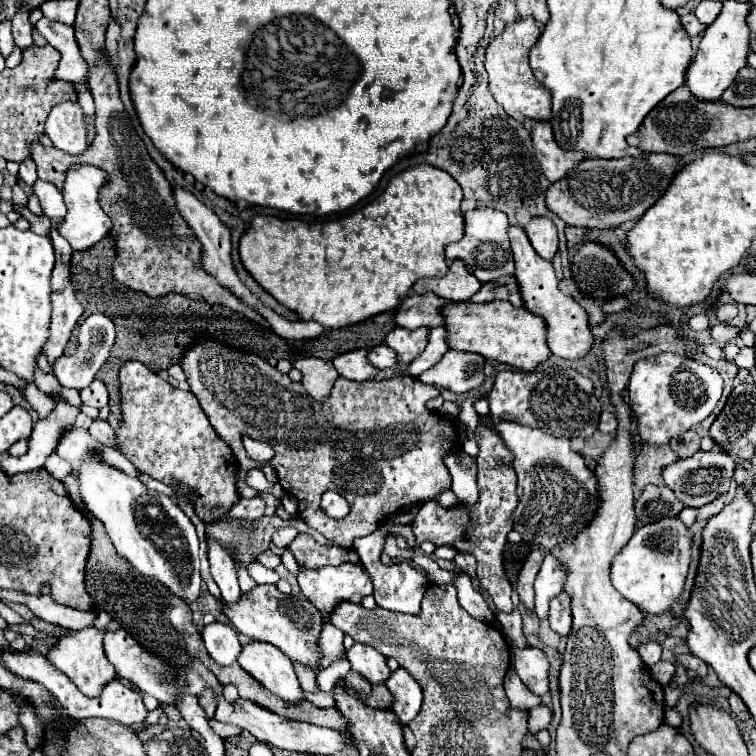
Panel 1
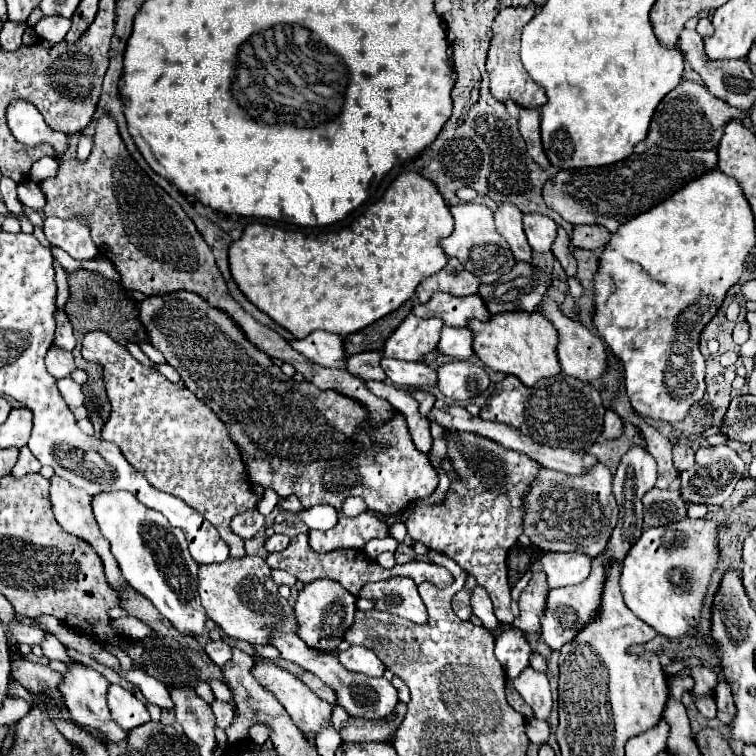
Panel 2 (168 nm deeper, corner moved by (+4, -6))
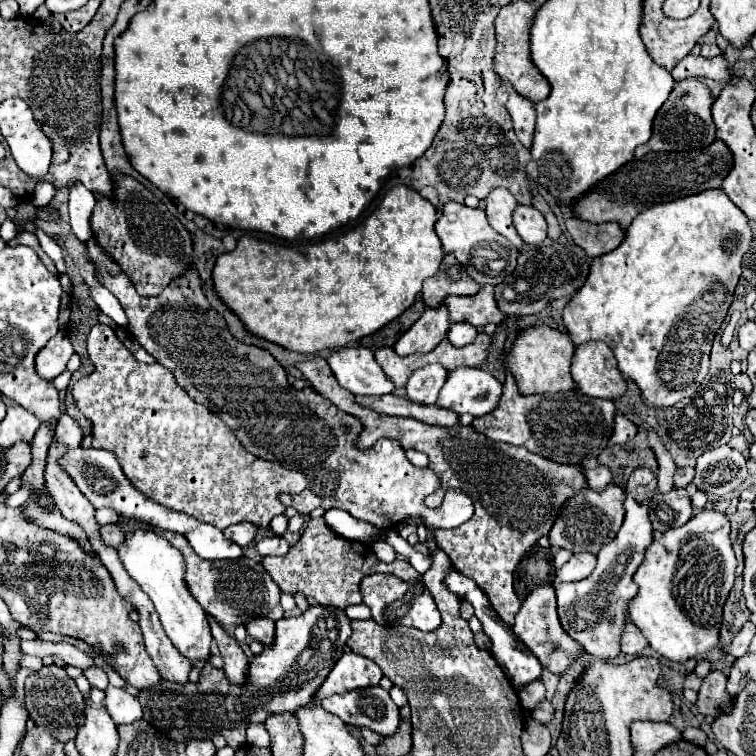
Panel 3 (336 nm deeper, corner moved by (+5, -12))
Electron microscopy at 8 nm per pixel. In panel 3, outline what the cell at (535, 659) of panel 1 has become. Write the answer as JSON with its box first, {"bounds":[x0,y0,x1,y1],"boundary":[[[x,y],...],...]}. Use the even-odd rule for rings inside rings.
{"bounds":[532,700,554,724],"boundary":[[[542,700],[542,702],[538,702],[536,704],[536,708],[532,710],[532,718],[536,720],[536,722],[540,722],[540,724],[548,724],[550,720],[552,720],[552,716],[554,716],[554,706],[552,706],[552,702],[550,700]]]}

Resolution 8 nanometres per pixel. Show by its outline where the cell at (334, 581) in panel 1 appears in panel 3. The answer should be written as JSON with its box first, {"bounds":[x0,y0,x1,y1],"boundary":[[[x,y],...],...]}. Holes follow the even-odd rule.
{"bounds":[138,606,350,750],"boundary":[[[310,606],[300,616],[276,622],[276,640],[272,648],[264,648],[264,652],[250,662],[248,676],[252,676],[252,684],[248,684],[248,688],[232,688],[224,680],[224,672],[208,664],[202,670],[198,684],[180,686],[164,684],[164,680],[160,680],[152,692],[140,692],[138,700],[144,718],[172,740],[186,742],[192,738],[212,738],[214,734],[222,734],[228,746],[238,750],[244,746],[244,730],[248,724],[264,722],[268,712],[294,712],[298,706],[304,706],[314,698],[328,672],[344,654],[350,634],[350,618],[344,610]]]}

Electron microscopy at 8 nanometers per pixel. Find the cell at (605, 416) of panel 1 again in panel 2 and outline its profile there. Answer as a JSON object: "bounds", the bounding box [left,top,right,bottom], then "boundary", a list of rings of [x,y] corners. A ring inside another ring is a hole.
{"bounds":[603,410,623,440],"boundary":[[[607,410],[607,412],[605,412],[603,436],[605,436],[607,440],[613,440],[613,438],[617,438],[617,436],[621,436],[621,434],[623,434],[623,422],[621,422],[619,414],[613,412],[613,410]]]}

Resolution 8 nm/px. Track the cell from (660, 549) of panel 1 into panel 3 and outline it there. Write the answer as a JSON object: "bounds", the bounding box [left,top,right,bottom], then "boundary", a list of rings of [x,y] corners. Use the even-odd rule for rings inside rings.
{"bounds":[628,510,736,662],"boundary":[[[702,510],[688,524],[654,538],[646,548],[644,562],[634,574],[638,594],[628,604],[628,616],[660,656],[684,662],[718,644],[722,606],[736,568],[728,534],[730,522],[724,514]]]}

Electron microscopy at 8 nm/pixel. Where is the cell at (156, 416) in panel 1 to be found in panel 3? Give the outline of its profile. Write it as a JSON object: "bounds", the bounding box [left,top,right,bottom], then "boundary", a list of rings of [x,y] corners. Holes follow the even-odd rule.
{"bounds":[74,324,308,530],"boundary":[[[96,324],[86,340],[88,358],[94,364],[94,372],[74,384],[74,400],[80,412],[92,422],[92,446],[116,452],[120,466],[128,480],[156,500],[162,506],[186,512],[200,522],[212,524],[218,530],[226,530],[236,522],[254,522],[266,528],[270,520],[281,515],[286,506],[278,500],[280,492],[300,494],[308,488],[308,480],[302,472],[282,468],[278,462],[256,458],[246,452],[236,440],[234,432],[204,404],[194,402],[182,386],[176,384],[172,372],[162,364],[142,364],[120,342],[116,332],[104,324]]]}

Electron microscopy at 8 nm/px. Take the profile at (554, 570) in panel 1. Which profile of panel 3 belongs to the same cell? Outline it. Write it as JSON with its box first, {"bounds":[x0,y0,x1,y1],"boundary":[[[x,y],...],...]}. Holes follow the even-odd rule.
{"bounds":[554,552,596,586],"boundary":[[[580,552],[580,554],[572,554],[572,558],[562,564],[558,570],[556,570],[556,578],[554,578],[554,586],[558,586],[560,582],[578,582],[578,580],[584,580],[592,574],[596,566],[596,556],[590,554],[590,552]]]}

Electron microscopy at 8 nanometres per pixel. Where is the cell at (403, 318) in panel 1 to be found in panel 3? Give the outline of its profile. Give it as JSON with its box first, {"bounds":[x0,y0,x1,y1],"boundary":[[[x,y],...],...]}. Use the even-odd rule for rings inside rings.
{"bounds":[442,286,504,328],"boundary":[[[482,286],[474,296],[446,296],[442,302],[450,312],[450,322],[468,322],[476,328],[484,328],[486,324],[500,326],[504,314],[496,308],[494,288]]]}

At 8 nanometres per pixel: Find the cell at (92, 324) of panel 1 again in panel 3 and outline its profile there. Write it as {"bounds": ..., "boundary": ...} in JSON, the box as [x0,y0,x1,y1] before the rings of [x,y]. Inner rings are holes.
{"bounds":[36,332,74,380],"boundary":[[[58,332],[36,356],[36,372],[42,378],[54,380],[58,374],[66,370],[70,356],[74,354],[72,344],[68,342],[64,332]]]}

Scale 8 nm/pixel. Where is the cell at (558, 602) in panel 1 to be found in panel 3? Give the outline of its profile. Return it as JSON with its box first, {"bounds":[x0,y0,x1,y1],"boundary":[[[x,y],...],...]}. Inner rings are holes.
{"bounds":[556,466,656,660],"boundary":[[[644,466],[642,468],[634,468],[634,472],[628,476],[626,488],[624,488],[624,494],[626,494],[626,500],[624,500],[626,516],[624,516],[622,528],[618,530],[616,538],[598,552],[598,562],[596,562],[594,572],[586,580],[568,582],[568,584],[556,586],[558,618],[560,618],[562,628],[566,630],[566,634],[570,638],[574,638],[582,646],[584,652],[588,652],[588,654],[592,654],[596,658],[602,658],[602,660],[614,660],[620,654],[620,636],[622,636],[622,630],[624,630],[624,620],[628,616],[626,606],[628,606],[628,600],[632,600],[632,596],[636,594],[636,584],[632,582],[632,574],[642,564],[644,550],[652,542],[652,524],[648,520],[648,504],[650,504],[650,498],[654,496],[654,490],[656,490],[656,476],[648,468],[644,468]]]}

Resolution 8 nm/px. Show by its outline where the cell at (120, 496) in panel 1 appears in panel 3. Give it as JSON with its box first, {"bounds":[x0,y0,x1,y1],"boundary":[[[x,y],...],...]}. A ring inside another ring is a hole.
{"bounds":[96,508,212,660],"boundary":[[[100,508],[96,512],[96,520],[100,520],[100,526],[116,526],[120,528],[124,540],[118,546],[118,556],[120,562],[124,564],[126,572],[130,574],[132,580],[148,594],[152,600],[160,622],[164,626],[166,636],[170,642],[188,658],[188,660],[208,660],[210,654],[210,644],[212,644],[212,634],[210,634],[210,624],[206,618],[206,612],[200,608],[196,598],[190,594],[188,584],[184,580],[184,558],[178,548],[174,548],[164,536],[156,534],[154,530],[146,528],[134,528],[122,520],[122,514],[116,512],[114,508]]]}

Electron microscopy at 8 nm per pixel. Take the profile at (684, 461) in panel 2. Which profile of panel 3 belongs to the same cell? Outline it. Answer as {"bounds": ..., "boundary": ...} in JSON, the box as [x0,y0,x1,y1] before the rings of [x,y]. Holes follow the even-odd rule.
{"bounds":[674,468,694,486],"boundary":[[[676,468],[674,472],[674,484],[676,486],[688,486],[692,482],[694,468]]]}

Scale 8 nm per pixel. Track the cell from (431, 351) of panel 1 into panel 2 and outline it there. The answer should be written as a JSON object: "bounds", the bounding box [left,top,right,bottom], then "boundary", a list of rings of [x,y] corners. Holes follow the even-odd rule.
{"bounds":[439,326,473,358],"boundary":[[[445,326],[441,332],[439,340],[439,352],[443,356],[453,356],[453,358],[469,358],[473,354],[473,332],[469,328],[451,328]]]}

